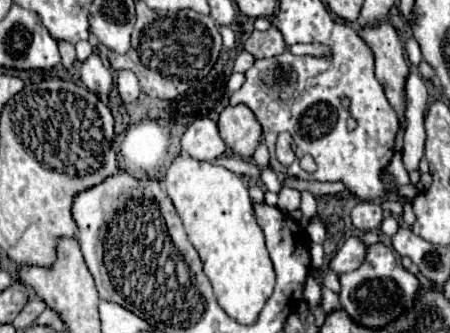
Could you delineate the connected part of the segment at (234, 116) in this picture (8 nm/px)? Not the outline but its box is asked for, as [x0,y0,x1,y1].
[219,105,261,159]

